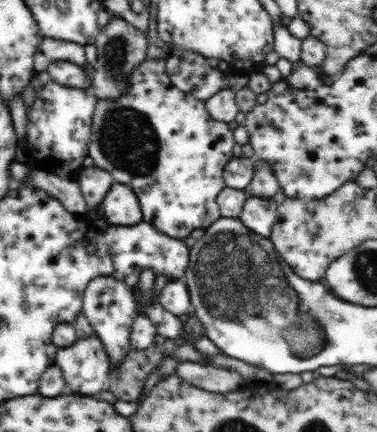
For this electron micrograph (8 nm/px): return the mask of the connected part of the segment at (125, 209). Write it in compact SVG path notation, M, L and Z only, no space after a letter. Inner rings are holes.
M113 182L111 190L103 198L103 214L111 225L135 226L143 221L137 195L118 182Z

